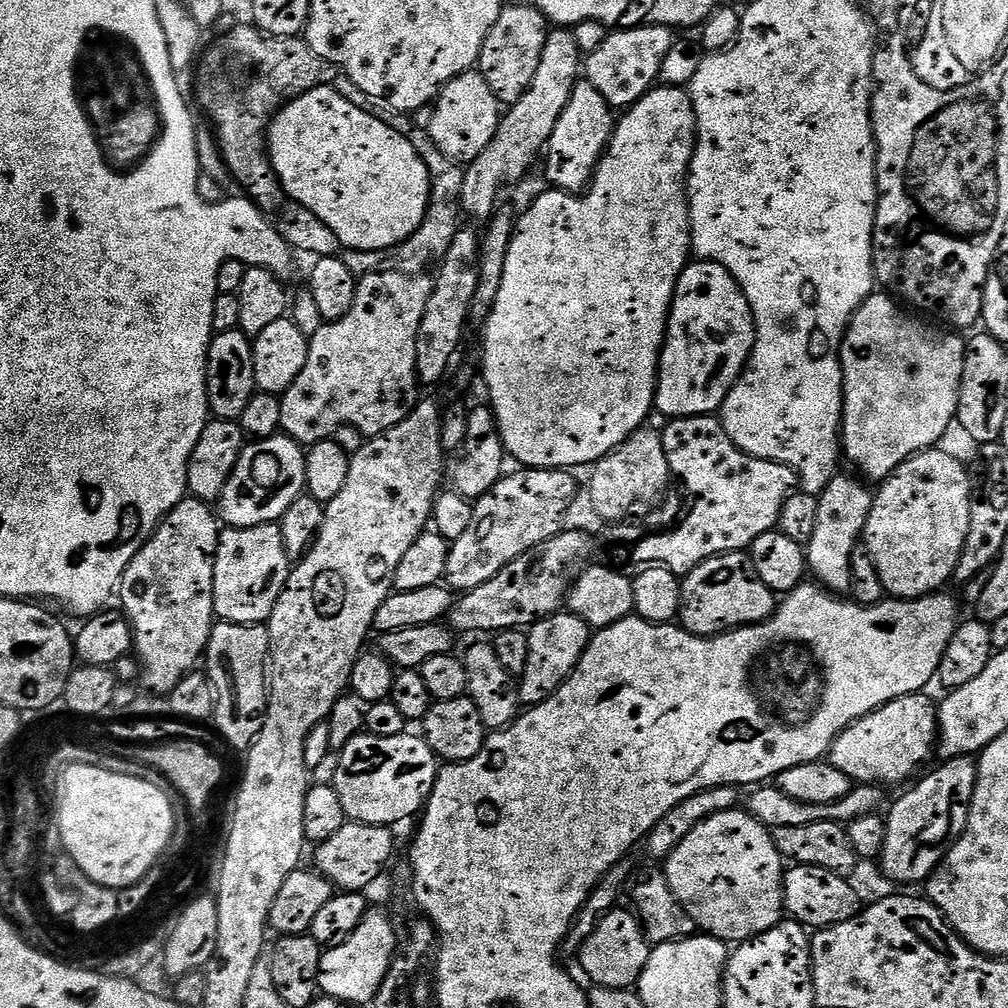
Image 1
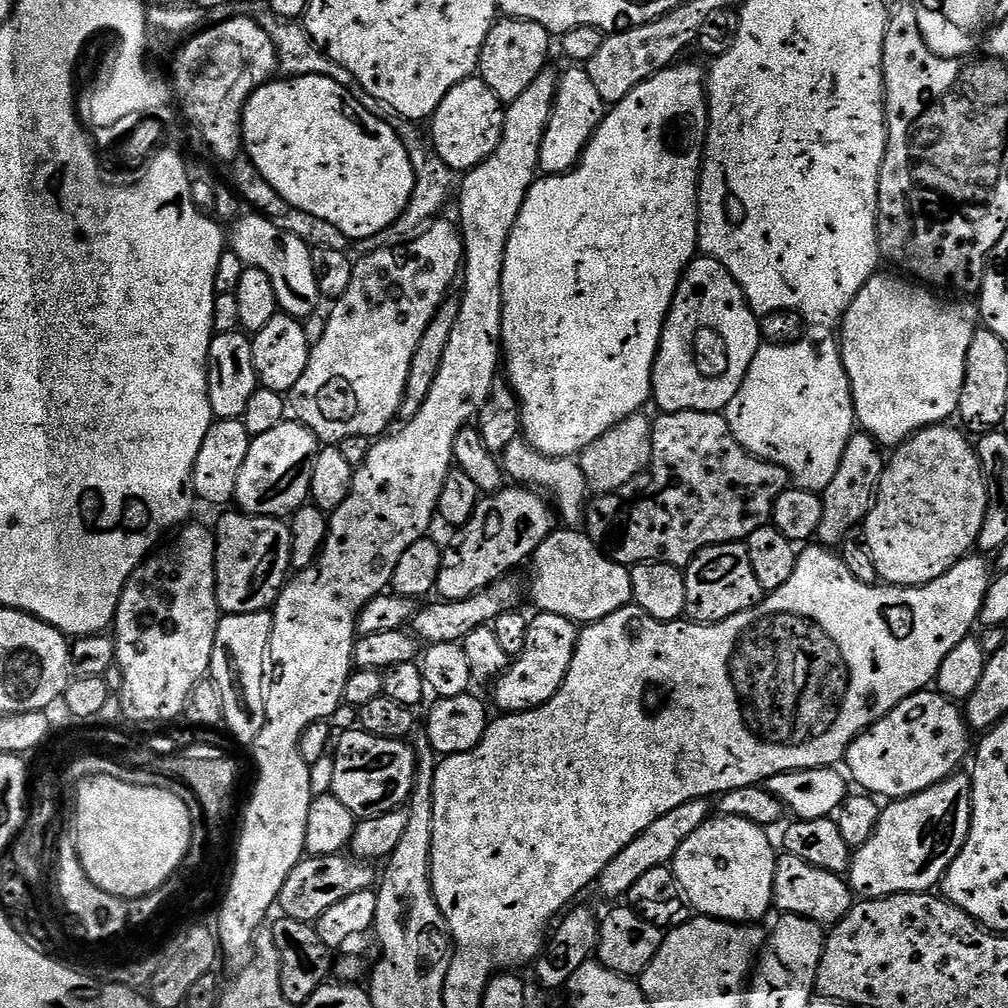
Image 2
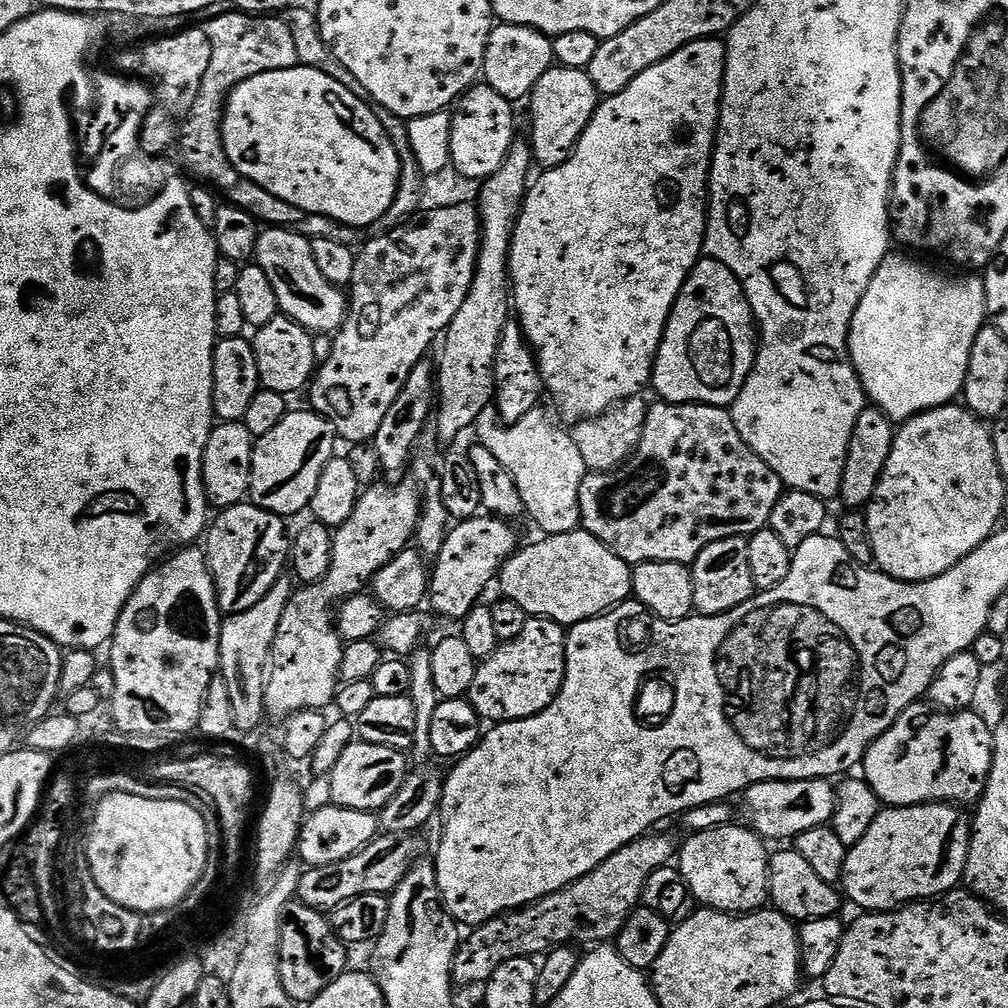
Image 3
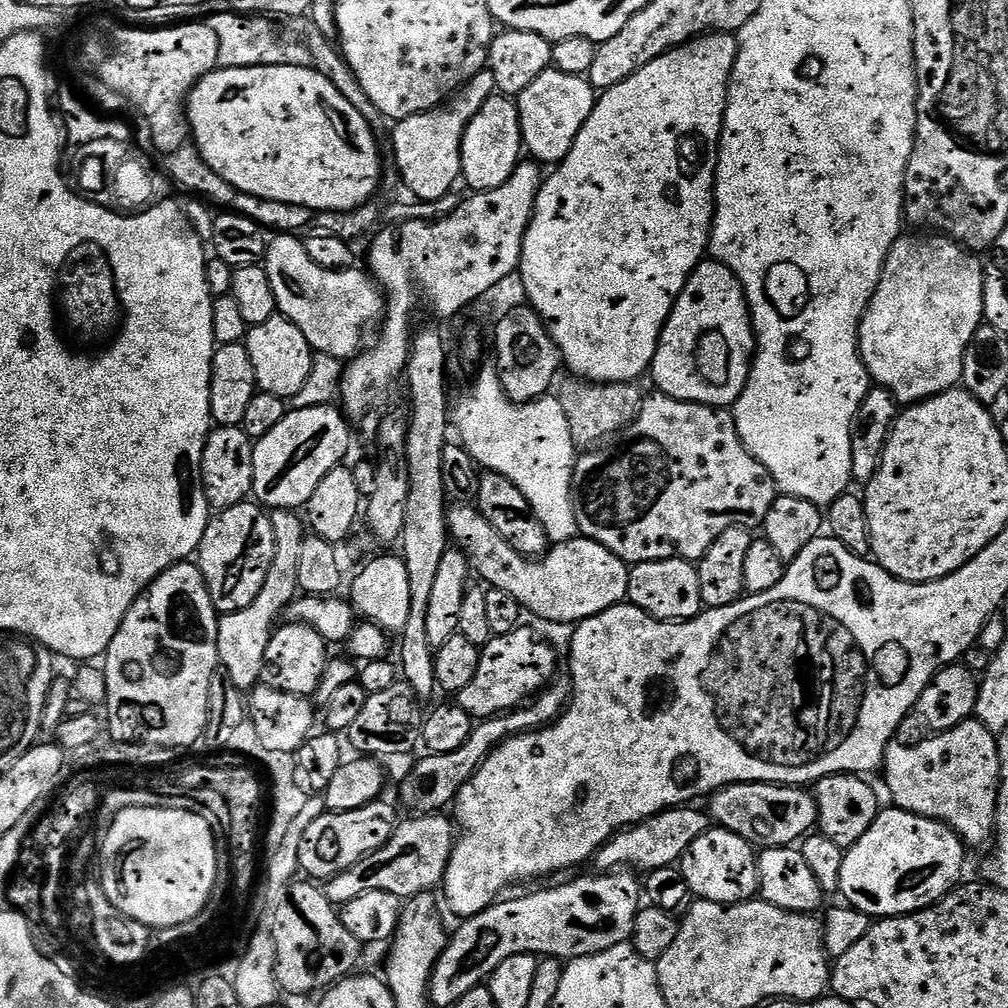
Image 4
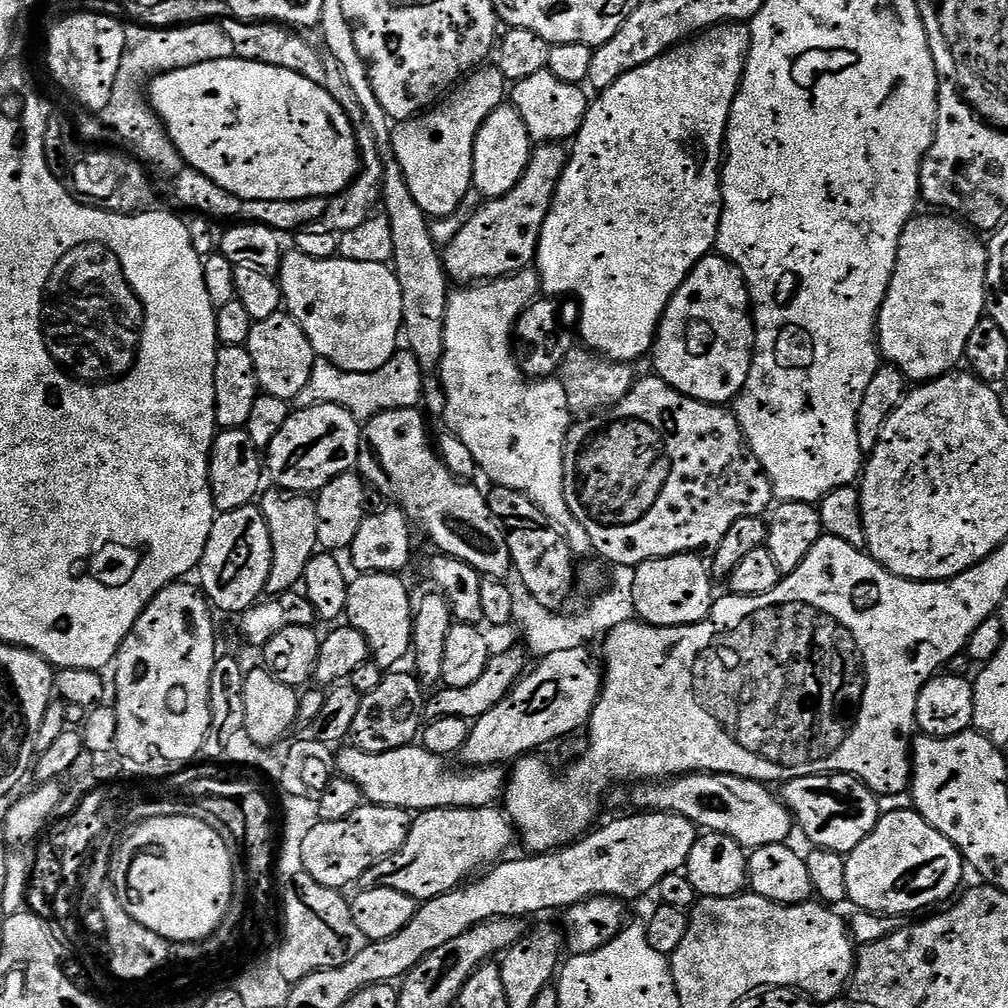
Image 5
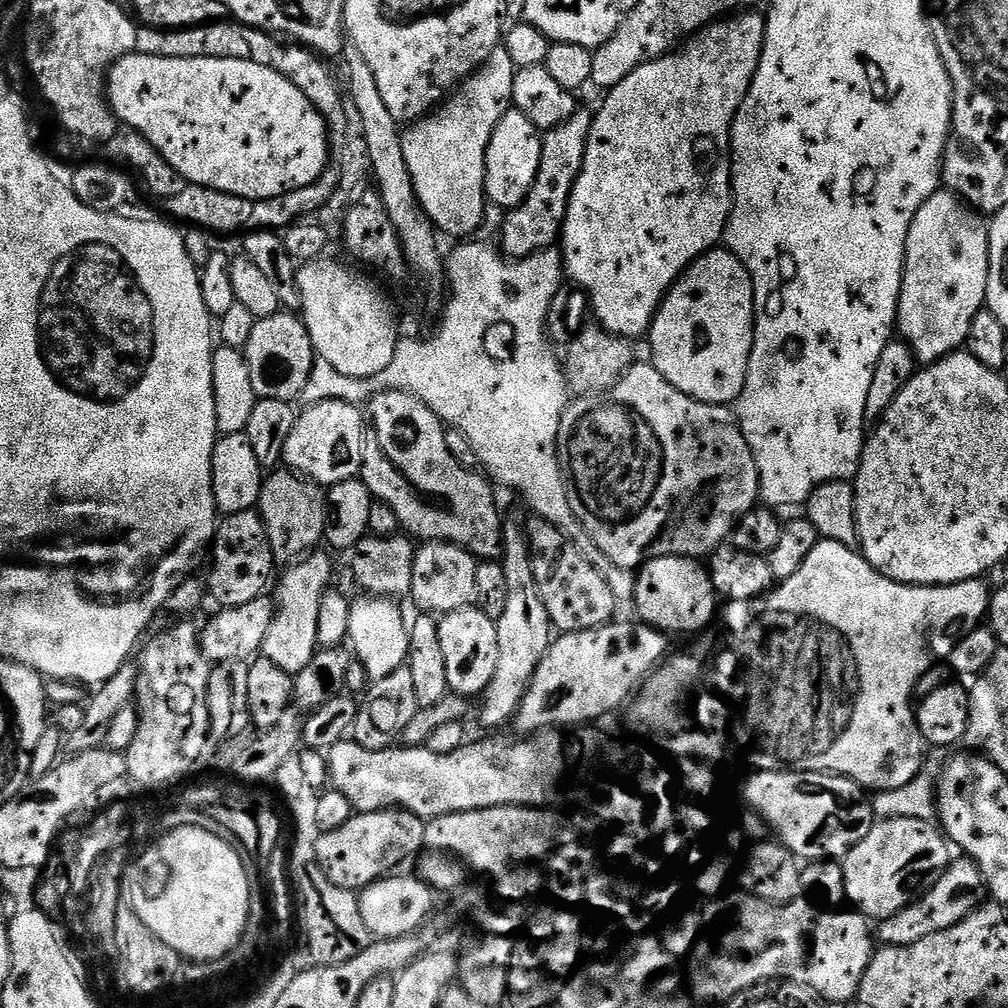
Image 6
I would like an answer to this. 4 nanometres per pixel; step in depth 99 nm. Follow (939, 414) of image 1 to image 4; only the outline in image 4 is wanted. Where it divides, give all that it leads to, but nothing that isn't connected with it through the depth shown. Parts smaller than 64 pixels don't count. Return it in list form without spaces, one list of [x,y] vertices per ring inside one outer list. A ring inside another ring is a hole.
[[[902,234],[890,246],[888,257],[884,263],[884,269],[880,275],[878,286],[870,298],[868,308],[864,312],[864,317],[860,323],[860,357],[864,360],[864,365],[868,367],[868,375],[879,387],[888,389],[897,405],[911,406],[919,404],[922,400],[929,400],[931,396],[936,396],[939,392],[949,392],[957,387],[962,381],[962,358],[966,354],[966,346],[970,338],[980,328],[984,320],[984,270],[985,261],[979,255],[968,251],[962,244],[943,234],[920,234],[924,236],[908,236]]]

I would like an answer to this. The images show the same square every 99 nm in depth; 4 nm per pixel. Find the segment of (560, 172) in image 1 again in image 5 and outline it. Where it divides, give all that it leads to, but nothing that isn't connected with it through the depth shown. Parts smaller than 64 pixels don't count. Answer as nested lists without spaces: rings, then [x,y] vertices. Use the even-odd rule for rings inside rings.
[[[547,70],[538,74],[530,74],[530,78],[515,81],[510,92],[512,107],[522,114],[522,122],[526,122],[526,130],[536,142],[568,142],[575,137],[577,130],[588,113],[590,96],[579,84],[562,82],[562,78],[554,78]]]

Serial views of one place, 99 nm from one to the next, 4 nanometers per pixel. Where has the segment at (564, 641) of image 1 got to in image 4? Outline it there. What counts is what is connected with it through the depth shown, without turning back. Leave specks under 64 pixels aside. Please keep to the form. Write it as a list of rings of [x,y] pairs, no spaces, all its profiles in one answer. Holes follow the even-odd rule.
[[[527,626],[515,628],[510,634],[493,636],[487,644],[480,648],[480,661],[478,671],[473,680],[458,693],[455,693],[455,703],[460,705],[466,714],[470,714],[473,721],[491,720],[493,716],[502,716],[505,712],[511,712],[514,708],[527,705],[528,701],[537,692],[543,692],[549,684],[553,683],[556,672],[556,652],[543,640],[536,636],[536,632]]]

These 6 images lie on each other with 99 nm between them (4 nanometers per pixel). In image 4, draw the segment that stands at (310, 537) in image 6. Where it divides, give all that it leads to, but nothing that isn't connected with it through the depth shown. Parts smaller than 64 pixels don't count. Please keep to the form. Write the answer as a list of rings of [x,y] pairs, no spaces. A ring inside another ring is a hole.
[[[276,510],[271,513],[274,526],[274,562],[266,574],[266,582],[262,582],[262,590],[258,590],[258,598],[237,612],[226,612],[220,616],[218,626],[218,654],[220,668],[241,692],[248,694],[261,683],[260,675],[264,669],[266,646],[270,642],[274,629],[281,619],[282,613],[300,592],[298,582],[298,565],[302,551],[302,542],[306,535],[306,524],[300,520],[295,511]]]

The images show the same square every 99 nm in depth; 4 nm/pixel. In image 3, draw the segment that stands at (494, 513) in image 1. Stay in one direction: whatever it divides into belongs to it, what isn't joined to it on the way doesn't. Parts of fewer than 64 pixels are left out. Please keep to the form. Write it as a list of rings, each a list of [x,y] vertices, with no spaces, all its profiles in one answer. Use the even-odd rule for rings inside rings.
[[[477,514],[459,521],[449,531],[442,550],[434,557],[426,597],[437,617],[445,616],[448,620],[460,622],[470,614],[472,608],[477,607],[479,600],[476,599],[487,590],[491,580],[493,583],[499,577],[504,561],[517,551],[516,532],[512,528],[515,527],[509,521],[498,516]]]

